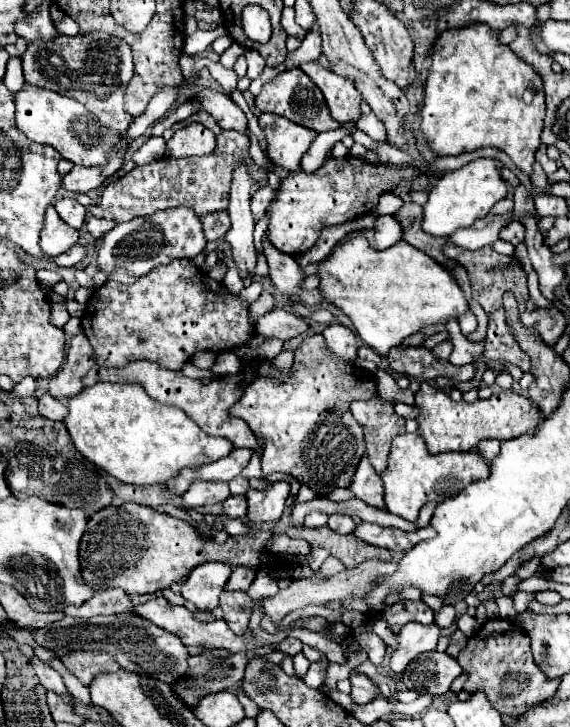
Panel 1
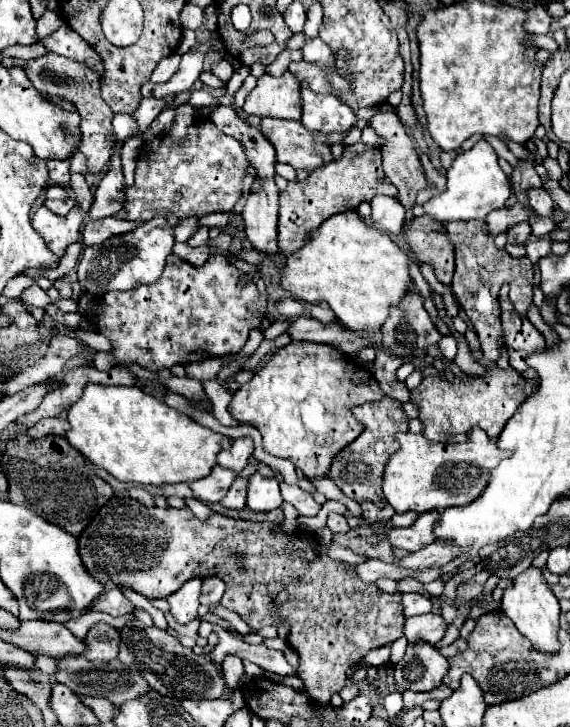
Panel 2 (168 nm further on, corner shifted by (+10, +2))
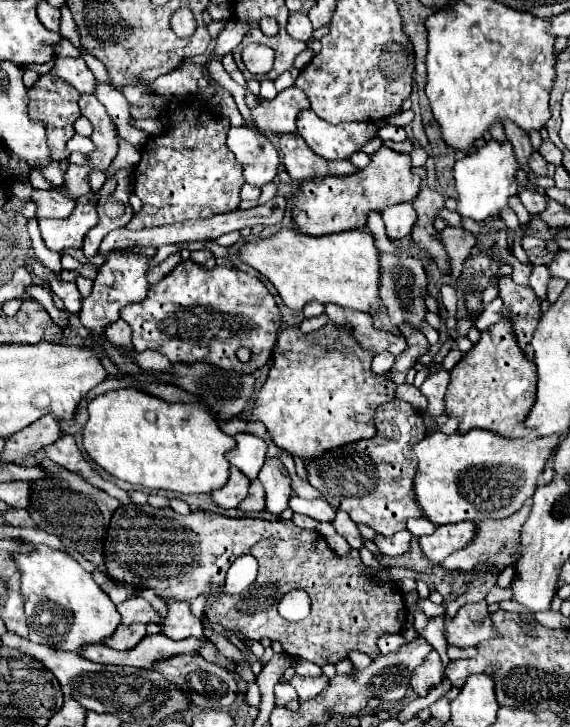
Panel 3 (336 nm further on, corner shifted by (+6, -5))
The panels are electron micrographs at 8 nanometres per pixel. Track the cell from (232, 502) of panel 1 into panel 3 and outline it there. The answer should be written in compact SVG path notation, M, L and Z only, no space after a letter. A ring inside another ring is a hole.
M252 480L248 496L238 504L238 508L242 512L260 512L260 510L264 510L264 488L262 488L260 480Z

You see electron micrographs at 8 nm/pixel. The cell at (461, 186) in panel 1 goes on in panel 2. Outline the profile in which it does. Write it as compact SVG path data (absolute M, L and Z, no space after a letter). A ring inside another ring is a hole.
M484 139L478 141L470 151L460 151L448 169L448 187L438 197L432 197L424 209L436 221L468 221L468 219L484 219L490 211L504 207L510 197L510 181L506 173L498 165L498 155L490 143Z

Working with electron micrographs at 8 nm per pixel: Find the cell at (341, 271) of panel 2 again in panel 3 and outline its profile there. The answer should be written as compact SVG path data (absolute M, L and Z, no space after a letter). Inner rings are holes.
M354 228L344 230L338 234L326 234L326 236L306 236L296 230L280 230L272 238L264 240L252 240L240 248L240 258L256 268L260 274L264 274L280 294L282 302L292 310L302 310L308 302L318 300L322 304L338 304L342 308L368 312L372 316L380 314L382 310L382 298L380 298L380 250L374 244L372 232L366 228Z

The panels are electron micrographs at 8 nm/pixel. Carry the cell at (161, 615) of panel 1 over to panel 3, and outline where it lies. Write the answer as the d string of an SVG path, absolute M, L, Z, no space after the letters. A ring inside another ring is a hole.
M294 674L290 680L286 680L286 678L282 676L282 678L280 678L280 684L292 684L292 686L298 690L300 702L304 702L304 700L316 698L316 696L324 690L324 686L328 684L328 678L326 678L326 676L312 678L312 676L298 676L298 674Z

